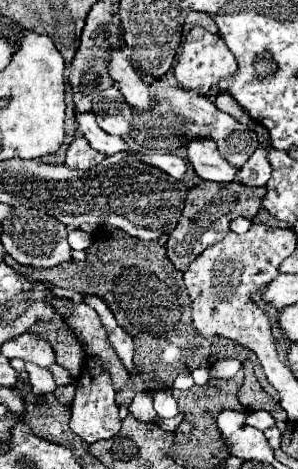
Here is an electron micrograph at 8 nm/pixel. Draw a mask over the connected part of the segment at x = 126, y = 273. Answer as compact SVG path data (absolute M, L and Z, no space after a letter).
M99 225L93 231L93 243L91 247L85 251L87 259L85 261L67 261L61 263L53 269L43 269L43 271L31 271L33 279L39 281L47 281L55 287L73 291L73 293L91 293L101 297L107 307L113 311L115 319L119 319L119 325L133 337L133 345L135 345L135 355L133 361L137 365L137 371L143 377L135 377L131 373L127 385L123 387L123 391L119 391L117 397L117 405L129 405L131 399L135 397L135 393L139 391L159 391L159 389L169 389L175 381L175 377L179 373L189 373L195 371L199 367L209 369L209 359L237 359L237 361L251 361L255 367L259 367L259 359L255 355L251 355L247 351L247 347L241 347L233 341L225 341L223 337L201 337L195 329L193 329L193 321L191 321L191 305L189 305L189 297L187 297L187 289L183 285L183 273L177 271L171 261L165 255L165 241L167 237L161 237L159 241L141 241L135 237L129 237L127 233L121 233L121 229L111 229L111 225Z

